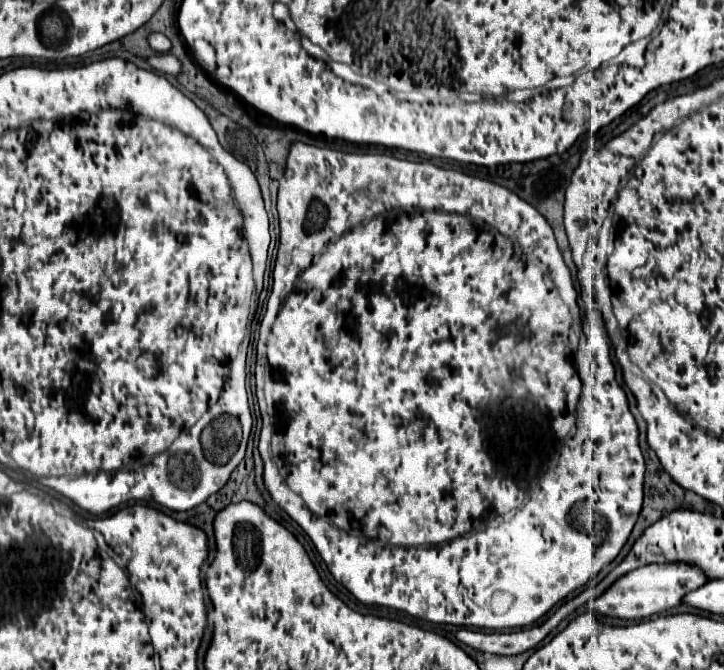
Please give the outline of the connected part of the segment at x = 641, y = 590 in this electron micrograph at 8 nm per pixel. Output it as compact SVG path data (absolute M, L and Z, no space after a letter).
M680 563L644 565L640 569L634 569L626 575L622 575L612 587L608 587L608 591L604 591L604 595L600 595L592 601L592 609L604 617L614 617L614 619L626 619L626 621L648 619L656 613L662 613L662 611L668 611L668 609L680 605L680 601L686 593L698 589L704 583L706 583L706 579L698 567L688 567L688 565L680 565Z

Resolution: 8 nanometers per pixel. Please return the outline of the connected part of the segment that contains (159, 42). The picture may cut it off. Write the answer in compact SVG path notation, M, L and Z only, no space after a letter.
M152 33L152 35L148 35L148 43L150 43L150 47L154 49L154 51L158 51L158 53L166 53L168 49L170 49L170 39L166 37L166 35L162 35L162 33Z

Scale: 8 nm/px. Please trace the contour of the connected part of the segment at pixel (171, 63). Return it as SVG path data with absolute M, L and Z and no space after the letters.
M152 55L152 57L148 57L146 61L148 61L156 71L162 71L162 73L172 73L172 75L176 75L176 73L180 73L180 69L182 69L180 61L178 61L174 55Z

